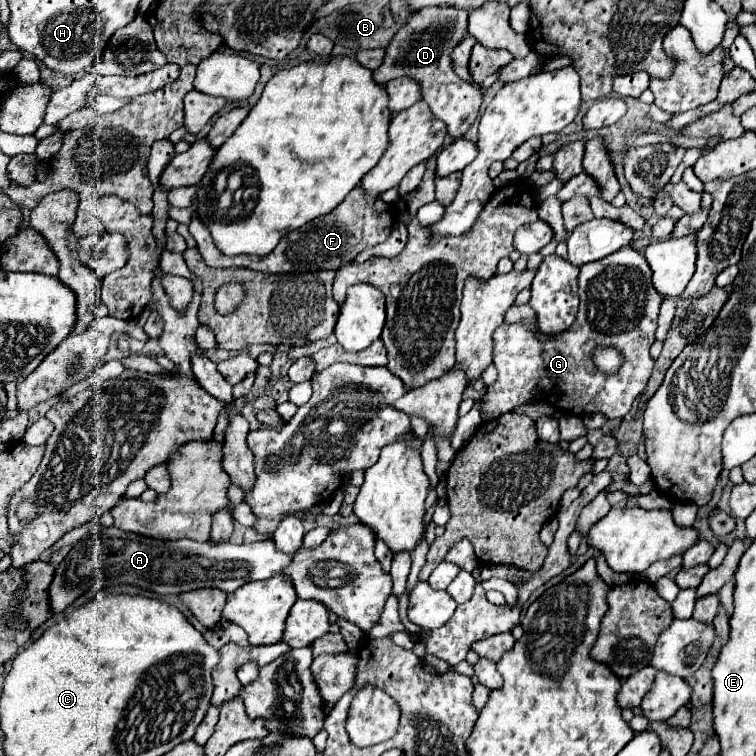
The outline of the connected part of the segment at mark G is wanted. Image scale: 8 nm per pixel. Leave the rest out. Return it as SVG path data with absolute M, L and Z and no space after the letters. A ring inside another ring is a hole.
M627 246L611 256L605 256L603 260L597 260L595 264L585 264L579 272L579 300L581 304L575 324L569 330L551 336L547 342L539 340L537 326L527 326L523 322L503 322L495 330L493 364L497 366L499 378L495 384L487 386L487 396L483 394L481 398L483 422L495 420L497 416L511 412L517 404L531 404L537 400L551 402L559 412L575 416L603 414L607 418L623 418L631 410L633 400L645 390L653 370L653 358L649 356L649 348L655 342L657 314L663 300L651 284L651 268L643 260L643 252L637 252L631 246ZM597 346L617 348L623 354L623 364L615 374L603 374L597 370L593 362L593 350Z

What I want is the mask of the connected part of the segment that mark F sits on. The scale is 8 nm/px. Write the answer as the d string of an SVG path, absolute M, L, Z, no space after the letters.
M355 188L333 212L311 220L309 224L301 226L299 230L289 232L289 236L285 236L269 256L245 256L245 254L243 256L223 256L215 248L211 234L207 234L207 228L201 224L201 220L197 216L193 216L193 220L189 224L189 232L197 240L197 250L201 252L203 260L213 268L251 268L251 270L265 272L265 274L289 274L289 272L341 268L349 260L355 260L355 256L361 250L385 242L391 234L393 216L395 216L395 210L389 204L385 204L381 198L363 196L363 190Z

